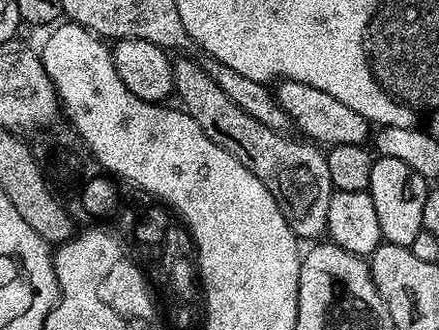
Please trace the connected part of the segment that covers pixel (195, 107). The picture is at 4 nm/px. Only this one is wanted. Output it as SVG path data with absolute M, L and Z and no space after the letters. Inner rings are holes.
M179 57L172 62L174 94L179 95L182 110L205 129L205 137L221 149L233 153L269 193L277 201L285 221L293 229L293 233L303 241L315 241L327 230L329 217L329 197L333 190L329 181L329 165L327 156L316 144L303 137L290 139L290 134L274 131L266 125L261 125L254 117L249 117L241 105L236 105L222 91L221 85L213 81L209 73L205 73L202 62L194 63L191 59Z

